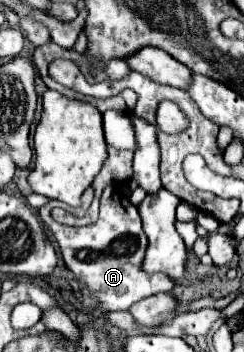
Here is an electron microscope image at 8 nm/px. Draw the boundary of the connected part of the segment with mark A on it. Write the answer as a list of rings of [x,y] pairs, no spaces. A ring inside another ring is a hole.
[[[115,187],[103,191],[103,203],[97,223],[85,227],[61,225],[51,217],[51,209],[57,201],[49,201],[39,209],[41,221],[51,229],[59,243],[59,251],[69,271],[99,299],[101,307],[107,311],[127,311],[133,303],[151,297],[161,291],[171,291],[171,279],[165,275],[145,275],[143,257],[147,249],[147,235],[141,227],[139,211],[129,203],[129,199]]]

